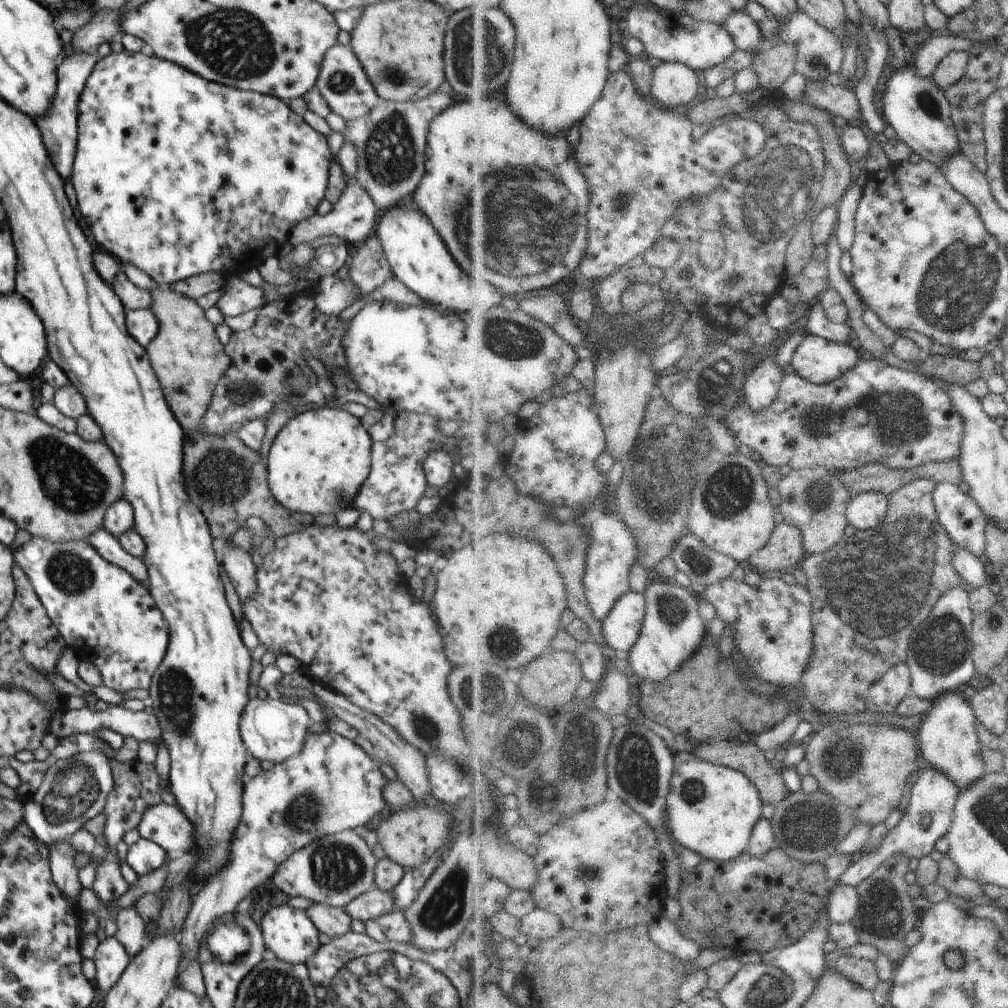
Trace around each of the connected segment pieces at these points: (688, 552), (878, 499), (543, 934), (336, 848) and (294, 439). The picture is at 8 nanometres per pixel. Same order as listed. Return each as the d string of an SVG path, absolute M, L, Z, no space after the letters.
M692 531L684 536L671 557L678 570L696 584L703 584L708 588L732 577L741 565L737 558L710 548L703 538Z
M868 491L859 494L848 509L849 521L857 530L867 531L882 524L888 516L891 497Z
M538 906L523 918L521 931L543 940L558 936L564 929L565 924L559 914Z
M343 830L337 834L314 839L307 846L294 851L272 874L274 884L291 897L304 897L312 903L344 907L354 898L374 888L374 868L378 858L368 844L354 832Z
M316 408L293 416L278 432L269 449L267 464L267 482L273 498L281 506L294 514L310 514L314 519L320 514L336 514L352 509L354 498L360 492L371 470L372 440L367 428L360 419L343 408Z

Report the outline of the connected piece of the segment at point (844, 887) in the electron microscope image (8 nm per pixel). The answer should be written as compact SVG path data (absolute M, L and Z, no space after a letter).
M844 883L835 885L829 902L829 914L833 923L853 921L860 912L862 895L858 887Z

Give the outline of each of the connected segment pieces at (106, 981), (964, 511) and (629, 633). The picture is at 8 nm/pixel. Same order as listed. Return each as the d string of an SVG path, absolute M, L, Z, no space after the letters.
M114 936L107 937L104 942L100 942L96 954L92 957L96 968L93 983L95 988L108 993L126 970L130 958L127 950L124 950L124 946Z
M950 482L940 483L940 490L936 492L936 519L940 518L940 523L946 530L951 541L956 542L958 546L970 550L975 556L985 554L985 525L987 524L986 516L982 514L979 504L975 502L967 493L962 492L958 485Z
M631 590L618 601L603 623L606 642L618 654L630 654L643 632L646 617L646 594Z

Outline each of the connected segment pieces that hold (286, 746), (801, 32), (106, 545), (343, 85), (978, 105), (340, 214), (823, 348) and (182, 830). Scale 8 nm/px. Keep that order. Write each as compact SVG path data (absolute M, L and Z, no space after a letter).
M252 698L242 714L239 730L244 747L254 758L277 764L302 750L311 725L312 720L308 712L300 704Z
M798 11L790 21L782 25L781 37L786 43L799 44L797 72L805 74L808 80L826 81L826 78L830 78L832 74L842 72L847 57L845 44L836 33L820 24L806 11Z
M98 528L87 537L87 542L107 561L127 572L130 572L138 582L150 587L147 568L142 559L131 556L120 546L117 538L106 528Z
M335 43L326 50L315 88L322 94L331 112L338 114L345 122L365 116L380 102L350 45Z
M978 43L978 47L974 47L969 51L969 65L967 71L963 74L962 78L951 86L946 92L946 97L950 100L951 118L955 121L955 129L958 131L960 152L967 157L967 159L974 165L980 172L985 173L987 169L985 159L985 140L983 135L983 114L985 111L986 99L997 89L996 79L999 75L999 62L1000 54L997 50L990 50L986 43Z
M344 142L335 160L340 164L342 172L348 178L345 182L344 191L340 194L338 202L333 205L329 214L326 214L326 216L316 215L307 221L302 221L291 231L290 243L294 247L298 244L314 242L316 238L322 236L338 236L338 238L344 238L350 244L350 248L353 249L370 237L370 232L374 230L374 226L377 224L380 211L374 204L374 200L370 198L370 194L366 192L366 188L360 186L360 180L356 176L356 170L358 170L358 152L356 152L356 148L350 142Z
M807 333L795 354L793 367L808 382L827 385L856 368L861 361L859 350L850 343Z
M164 802L150 806L137 827L140 839L158 844L171 855L181 855L195 848L194 826L179 807Z

